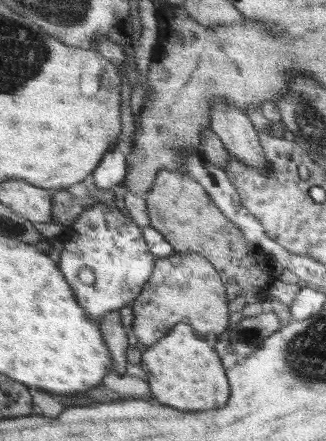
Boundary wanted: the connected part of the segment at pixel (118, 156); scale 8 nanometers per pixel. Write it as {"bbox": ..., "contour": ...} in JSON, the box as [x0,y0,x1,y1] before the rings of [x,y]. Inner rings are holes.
{"bbox":[93,141,127,189],"contour":[[[117,141],[93,172],[93,184],[98,188],[114,189],[126,176],[127,158],[124,158],[124,154],[118,150],[118,147],[120,146]]]}

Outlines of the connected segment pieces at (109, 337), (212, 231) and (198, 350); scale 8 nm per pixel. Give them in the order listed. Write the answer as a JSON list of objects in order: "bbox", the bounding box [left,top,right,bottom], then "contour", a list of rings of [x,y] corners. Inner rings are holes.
[{"bbox":[101,309,128,374],"contour":[[[118,309],[107,312],[101,320],[101,335],[104,337],[112,356],[114,356],[114,372],[116,374],[126,374],[124,366],[126,366],[128,342],[126,342],[126,334],[124,334],[120,322],[122,320],[120,320],[120,311]]]},{"bbox":[144,170,272,300],"contour":[[[162,170],[144,197],[150,216],[148,224],[172,245],[176,253],[186,256],[197,252],[218,268],[226,282],[229,300],[239,298],[246,290],[262,290],[270,284],[272,268],[266,260],[266,252],[260,254],[261,248],[244,238],[241,229],[217,207],[206,189],[186,172]]]},{"bbox":[142,324,230,410],"contour":[[[178,324],[178,328],[174,328],[174,332],[170,332],[170,336],[166,336],[166,340],[162,340],[162,344],[154,344],[152,348],[148,348],[142,354],[142,368],[146,372],[150,390],[160,404],[166,404],[166,406],[172,406],[178,410],[212,410],[212,408],[220,408],[228,402],[228,396],[230,396],[228,378],[224,374],[218,354],[204,340],[196,338],[194,330],[188,324]]]}]

